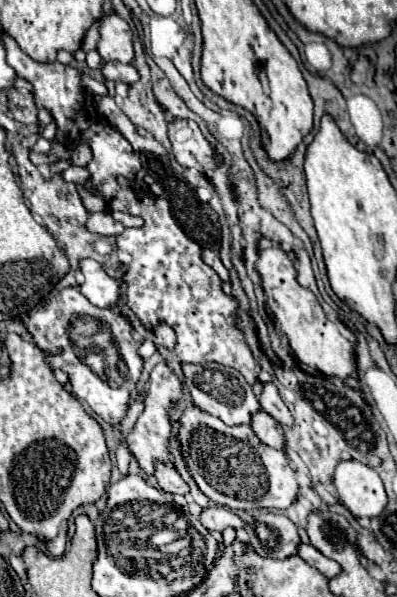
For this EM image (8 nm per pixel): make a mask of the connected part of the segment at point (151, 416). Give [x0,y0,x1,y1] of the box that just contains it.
[127,360,183,476]

